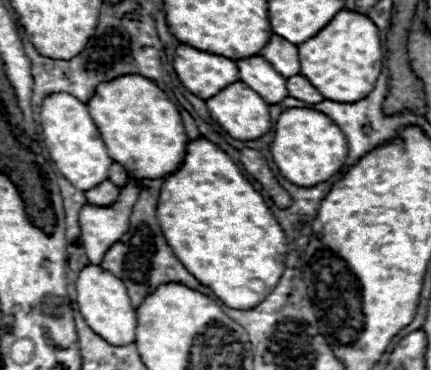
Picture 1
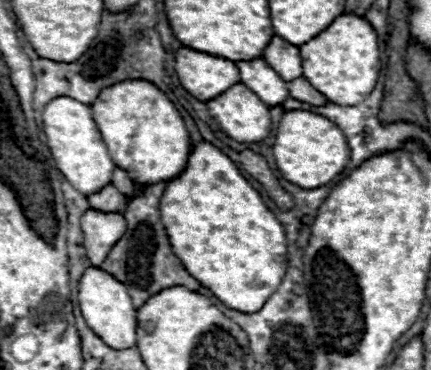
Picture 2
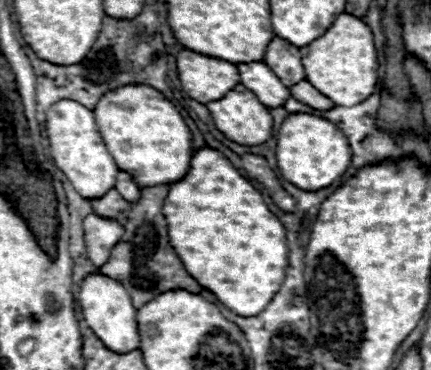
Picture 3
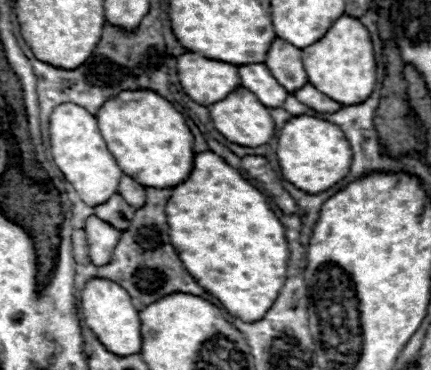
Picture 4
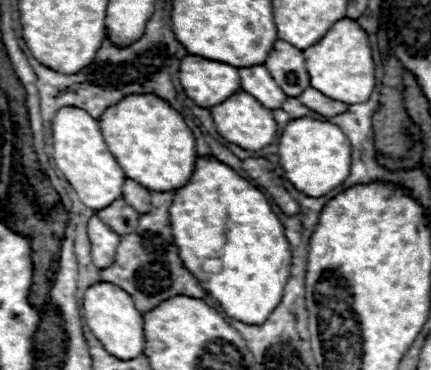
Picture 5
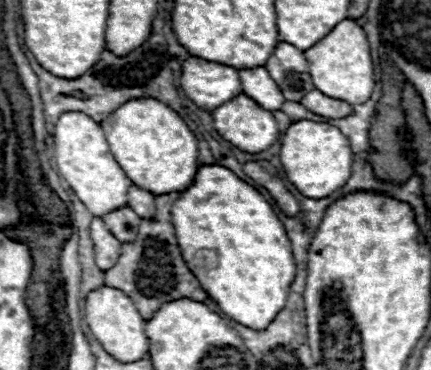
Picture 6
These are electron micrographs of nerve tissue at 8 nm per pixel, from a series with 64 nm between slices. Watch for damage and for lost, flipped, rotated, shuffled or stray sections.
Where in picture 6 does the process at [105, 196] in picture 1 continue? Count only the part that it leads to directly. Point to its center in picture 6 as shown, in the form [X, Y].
[123, 222]

